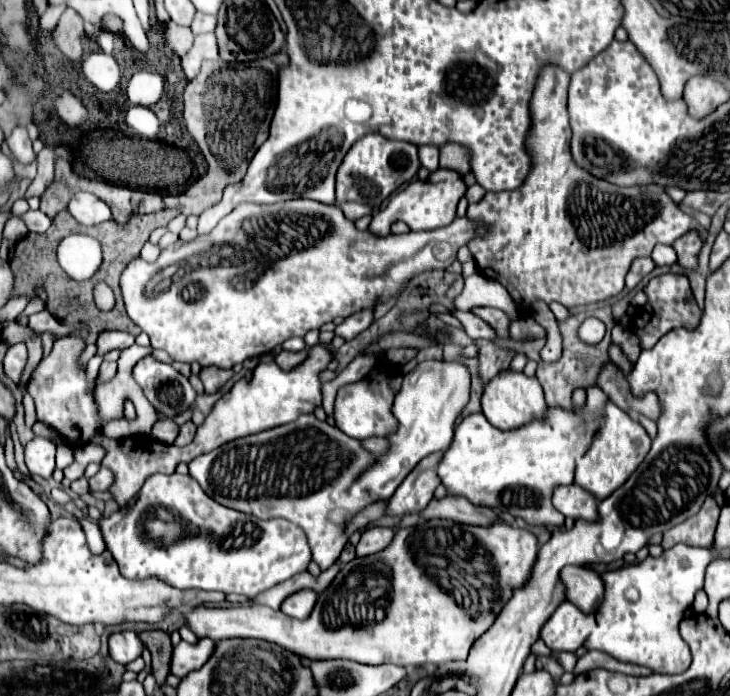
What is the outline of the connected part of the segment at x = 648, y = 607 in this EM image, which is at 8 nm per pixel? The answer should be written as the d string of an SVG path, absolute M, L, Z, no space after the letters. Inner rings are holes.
M677 543L675 547L665 549L659 557L649 555L641 563L603 573L601 579L605 583L605 599L595 613L597 615L597 627L589 635L589 639L585 641L585 647L605 651L619 661L629 661L629 663L649 667L655 673L681 673L681 671L685 671L691 663L691 653L689 653L687 643L679 635L679 621L683 619L683 611L693 605L693 597L695 597L697 589L703 587L705 569L711 561L713 561L711 551L699 549L699 547L689 547L685 543ZM629 587L637 589L637 593L639 593L637 601L627 603L625 593Z

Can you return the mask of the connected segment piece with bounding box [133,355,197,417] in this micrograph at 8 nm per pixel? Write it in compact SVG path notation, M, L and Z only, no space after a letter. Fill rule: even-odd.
M143 357L133 367L133 377L141 385L151 405L167 417L187 411L195 401L195 391L187 377L177 373L171 365L153 357Z

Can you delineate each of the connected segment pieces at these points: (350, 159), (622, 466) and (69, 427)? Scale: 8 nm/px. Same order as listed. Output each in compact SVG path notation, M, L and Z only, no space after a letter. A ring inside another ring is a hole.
M365 135L347 151L343 163L337 169L335 183L335 203L357 201L377 209L395 189L409 183L419 171L417 147L403 141L383 139L381 135Z
M611 401L607 403L607 417L597 431L599 433L593 437L589 451L577 461L575 483L603 501L603 497L609 497L617 487L621 487L629 479L631 471L635 471L635 467L639 467L639 463L645 459L651 447L651 437L641 427L641 423L631 419Z
M79 337L57 339L53 351L45 359L41 359L27 385L27 391L35 399L39 421L51 423L71 445L83 445L91 441L97 433L101 433L97 405L95 405L95 391L85 381L85 371L81 371L77 365L77 359L83 349L85 343L81 343Z

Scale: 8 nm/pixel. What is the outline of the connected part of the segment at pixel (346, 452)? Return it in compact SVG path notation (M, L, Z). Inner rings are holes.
M311 413L311 415L299 415L299 419L293 423L225 443L223 447L217 447L193 459L189 463L189 473L193 479L197 479L197 483L211 499L215 499L225 507L243 511L257 519L283 517L299 525L307 535L312 559L315 559L317 565L325 571L339 559L339 553L347 543L347 535L343 535L345 523L351 521L351 515L355 515L355 511L363 511L365 505L374 502L366 491L359 493L359 496L351 495L349 491L351 483L355 483L355 475L359 475L359 471L363 471L363 467L371 463L371 455L373 453L363 451L359 439L347 437L335 425L319 421Z

